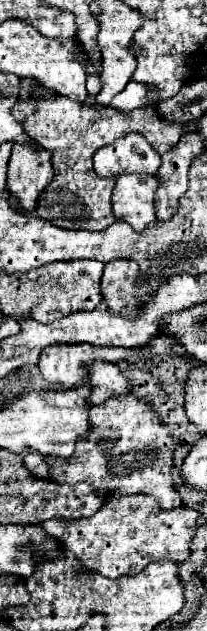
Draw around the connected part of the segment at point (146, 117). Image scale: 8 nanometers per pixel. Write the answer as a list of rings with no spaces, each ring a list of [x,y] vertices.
[[[24,78],[20,84],[22,84],[20,100],[34,102],[38,108],[30,118],[26,118],[22,127],[26,134],[41,143],[42,147],[53,150],[51,162],[54,178],[48,184],[48,188],[44,188],[40,200],[36,202],[36,216],[60,228],[104,230],[114,222],[110,194],[116,184],[116,178],[104,180],[96,176],[92,166],[92,156],[96,150],[112,144],[114,140],[130,132],[136,132],[142,134],[158,154],[164,154],[168,152],[168,148],[174,148],[178,144],[178,138],[184,128],[184,124],[180,122],[172,124],[162,122],[156,108],[136,108],[136,112],[116,112],[112,106],[80,104],[60,94],[54,100],[40,100],[40,98],[32,100],[30,90],[38,86],[38,82]]]

